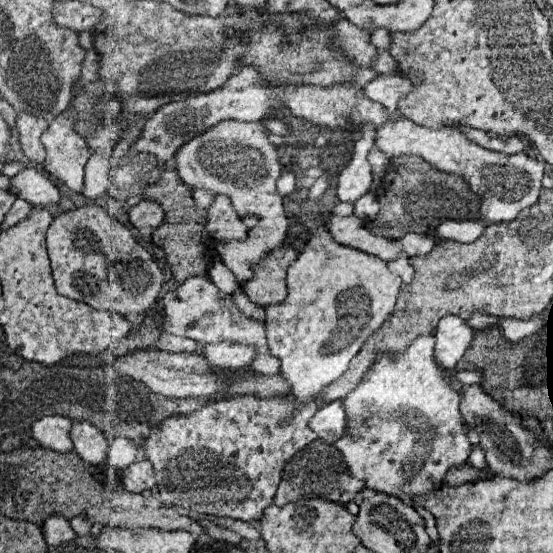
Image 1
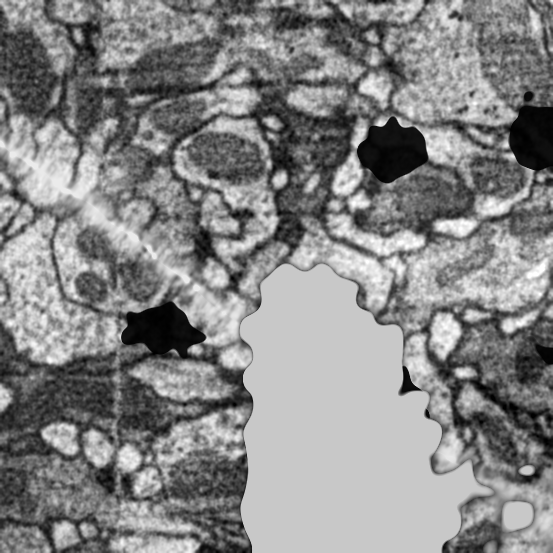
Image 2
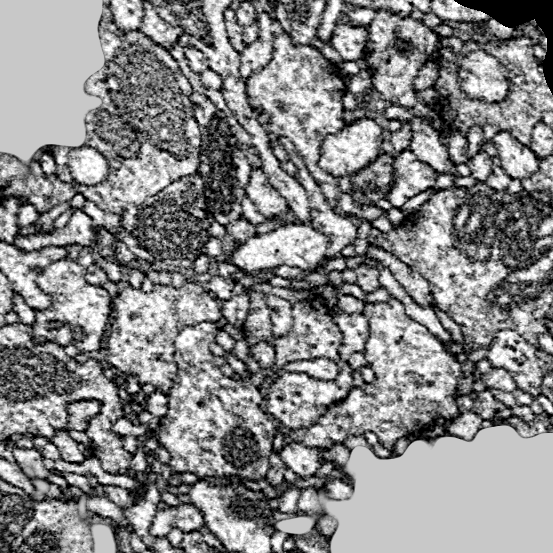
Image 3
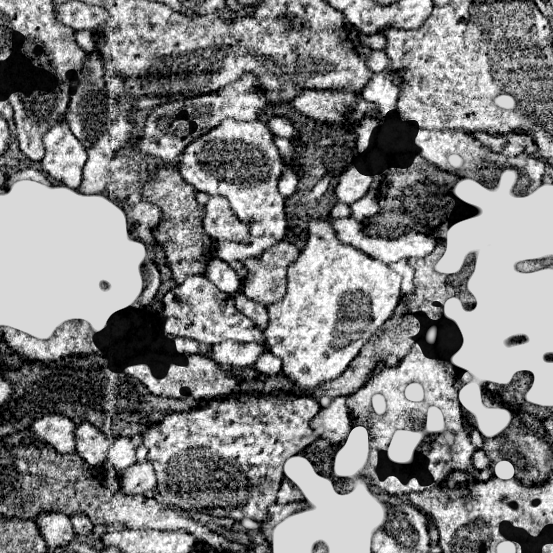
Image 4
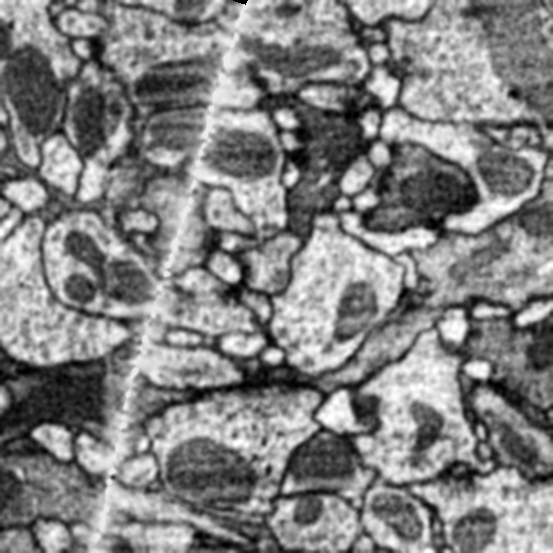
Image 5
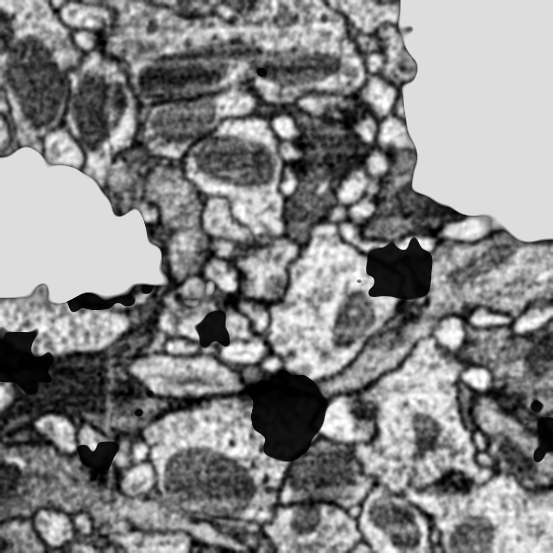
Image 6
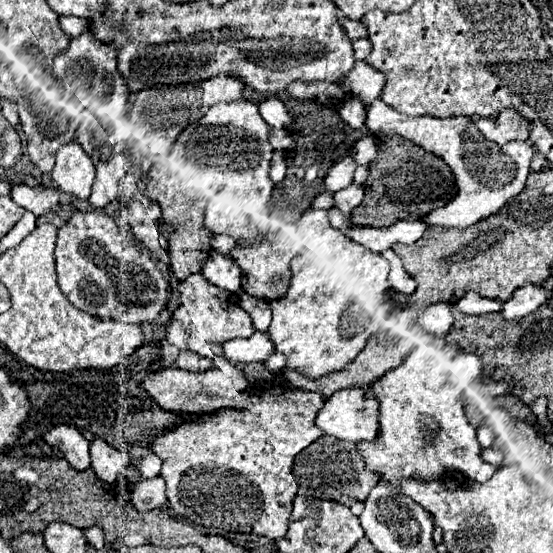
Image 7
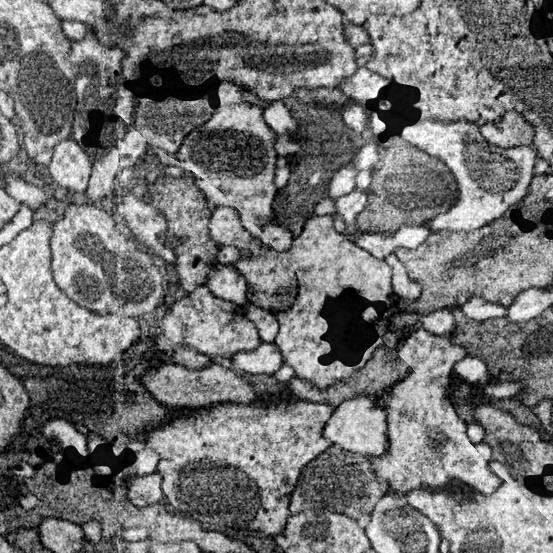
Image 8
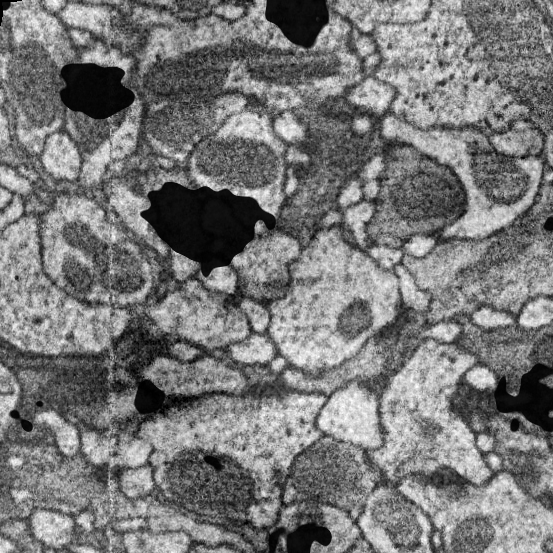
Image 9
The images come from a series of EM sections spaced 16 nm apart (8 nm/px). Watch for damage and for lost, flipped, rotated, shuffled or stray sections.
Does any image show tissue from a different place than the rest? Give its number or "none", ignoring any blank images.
3

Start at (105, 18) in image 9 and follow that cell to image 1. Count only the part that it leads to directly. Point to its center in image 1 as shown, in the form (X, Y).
(75, 15)

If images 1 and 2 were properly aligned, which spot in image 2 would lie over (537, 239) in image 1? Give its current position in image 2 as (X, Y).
(530, 234)

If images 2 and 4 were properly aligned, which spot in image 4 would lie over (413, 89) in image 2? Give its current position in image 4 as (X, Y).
(420, 94)

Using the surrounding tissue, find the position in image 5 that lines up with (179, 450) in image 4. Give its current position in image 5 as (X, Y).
(182, 442)

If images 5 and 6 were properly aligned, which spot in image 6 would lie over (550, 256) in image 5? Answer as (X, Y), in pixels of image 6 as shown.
(547, 264)

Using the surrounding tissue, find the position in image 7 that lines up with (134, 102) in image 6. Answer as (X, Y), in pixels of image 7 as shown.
(122, 88)

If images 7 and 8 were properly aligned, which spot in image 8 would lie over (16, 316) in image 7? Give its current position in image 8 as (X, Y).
(12, 311)

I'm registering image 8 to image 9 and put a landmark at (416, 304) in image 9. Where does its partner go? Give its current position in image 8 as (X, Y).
(408, 295)

